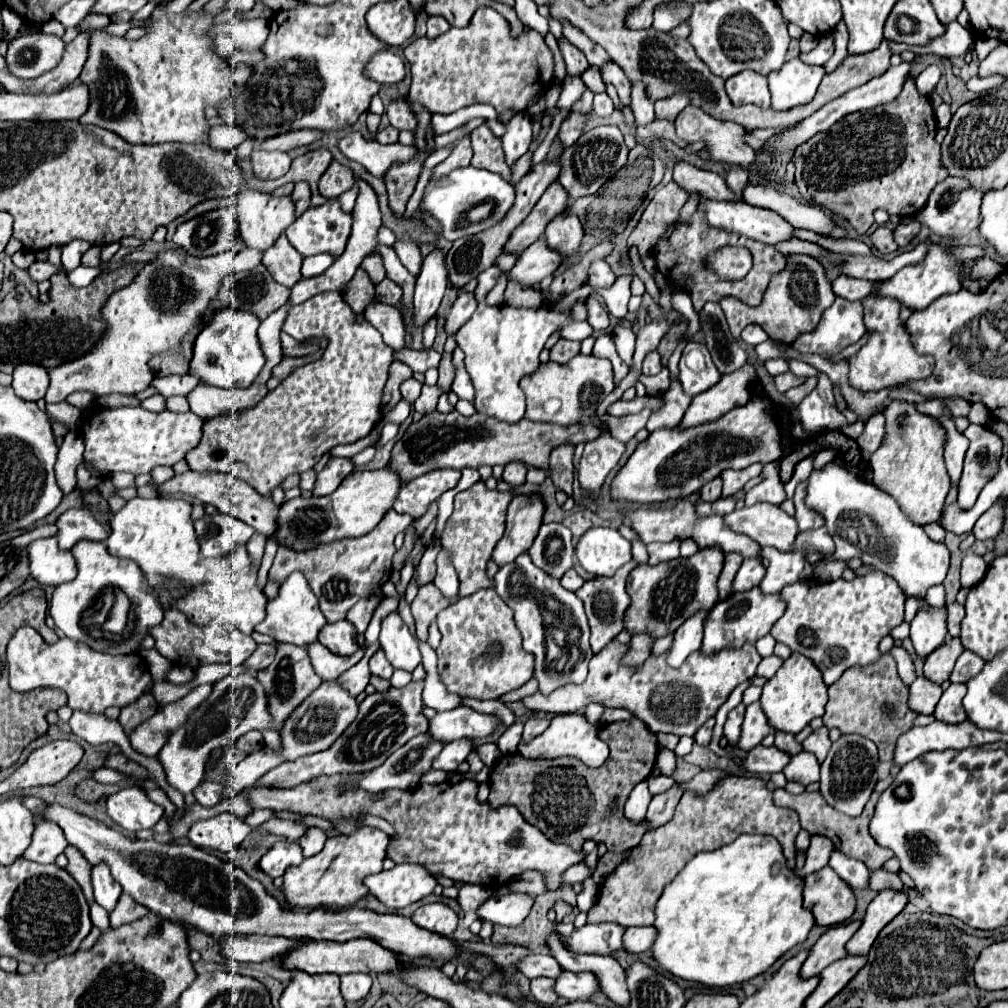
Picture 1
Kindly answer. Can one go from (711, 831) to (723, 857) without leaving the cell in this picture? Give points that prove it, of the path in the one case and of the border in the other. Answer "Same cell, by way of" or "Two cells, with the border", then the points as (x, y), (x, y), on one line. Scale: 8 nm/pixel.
Two cells, with the border (684, 867), (700, 852), (714, 851), (726, 844), (734, 843), (734, 840), (737, 840), (738, 836), (741, 835), (756, 834)

